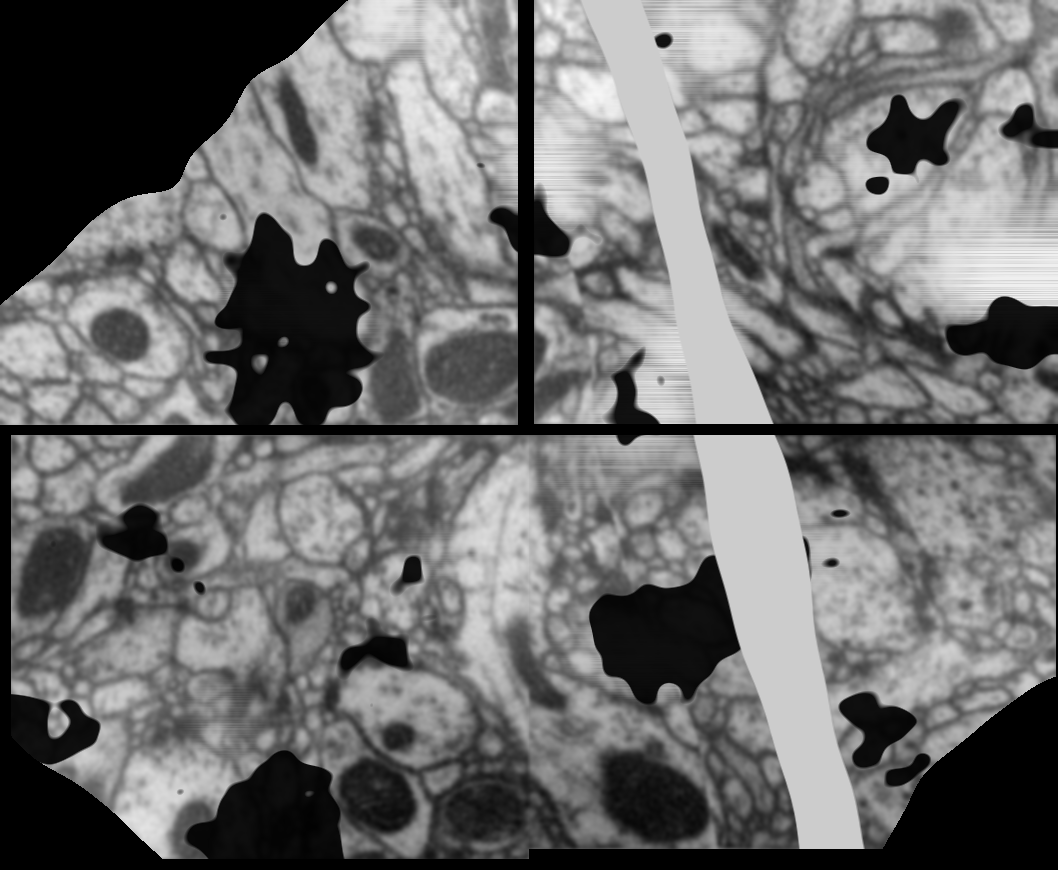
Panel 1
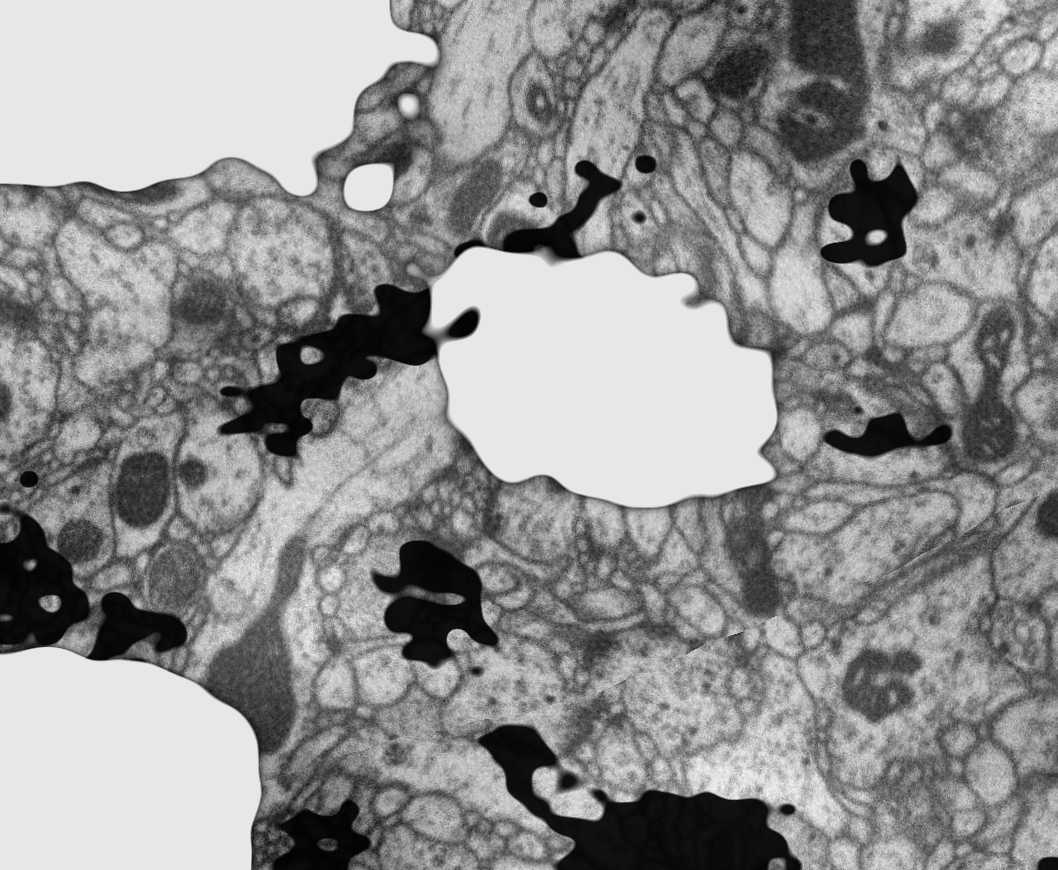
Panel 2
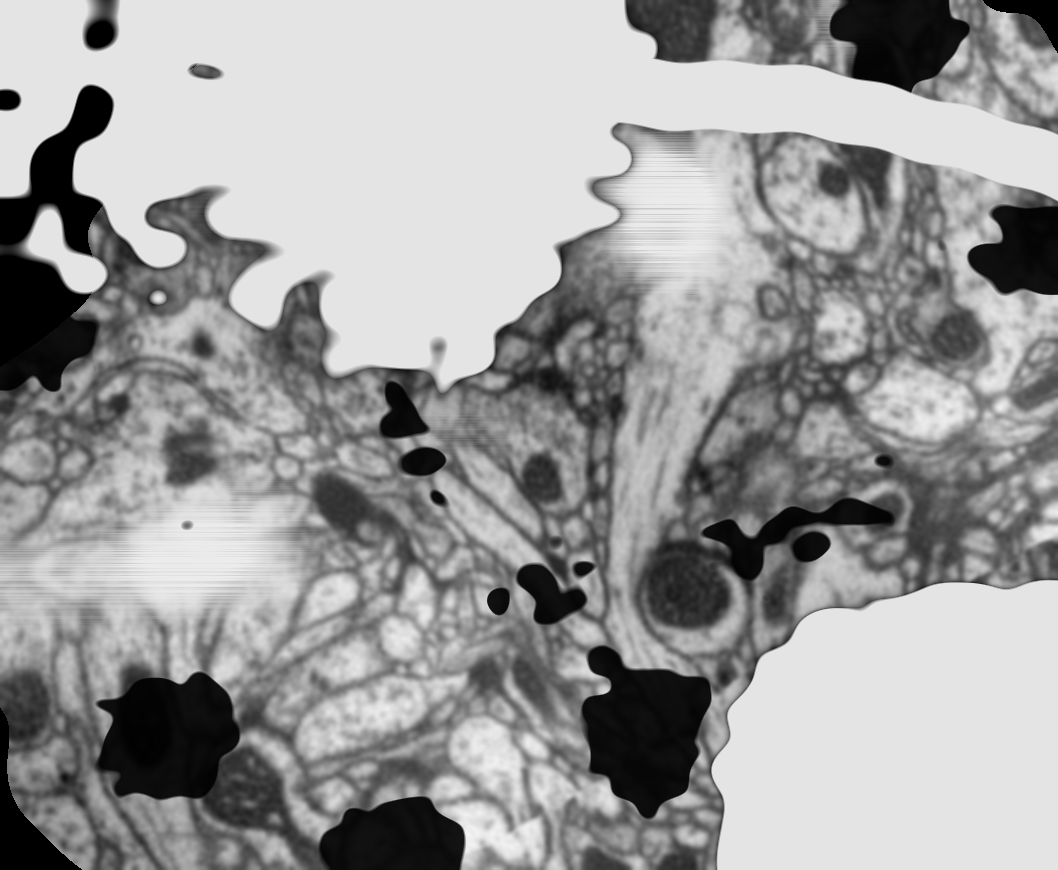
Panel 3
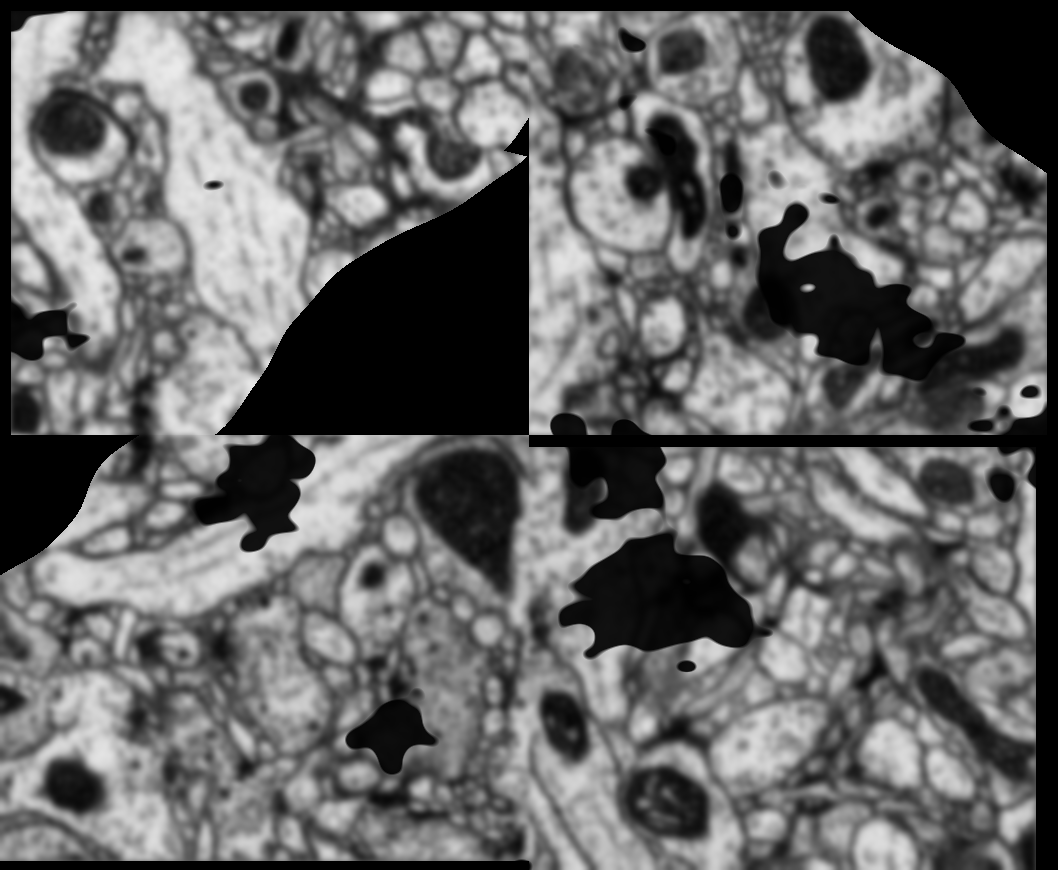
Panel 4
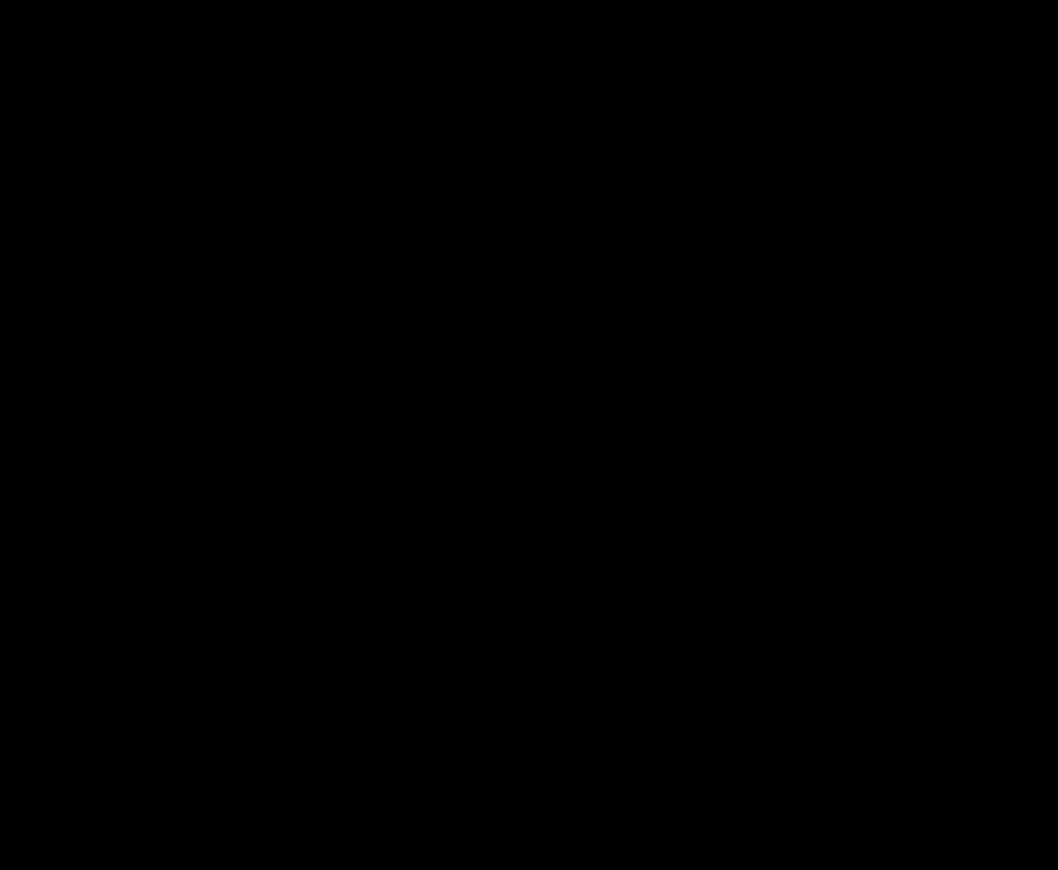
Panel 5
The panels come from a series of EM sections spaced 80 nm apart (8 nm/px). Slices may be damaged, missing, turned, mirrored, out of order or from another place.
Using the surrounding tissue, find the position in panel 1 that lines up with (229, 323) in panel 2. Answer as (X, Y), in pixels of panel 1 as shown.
(323, 606)

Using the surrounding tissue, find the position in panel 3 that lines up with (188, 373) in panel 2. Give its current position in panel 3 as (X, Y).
(912, 274)

